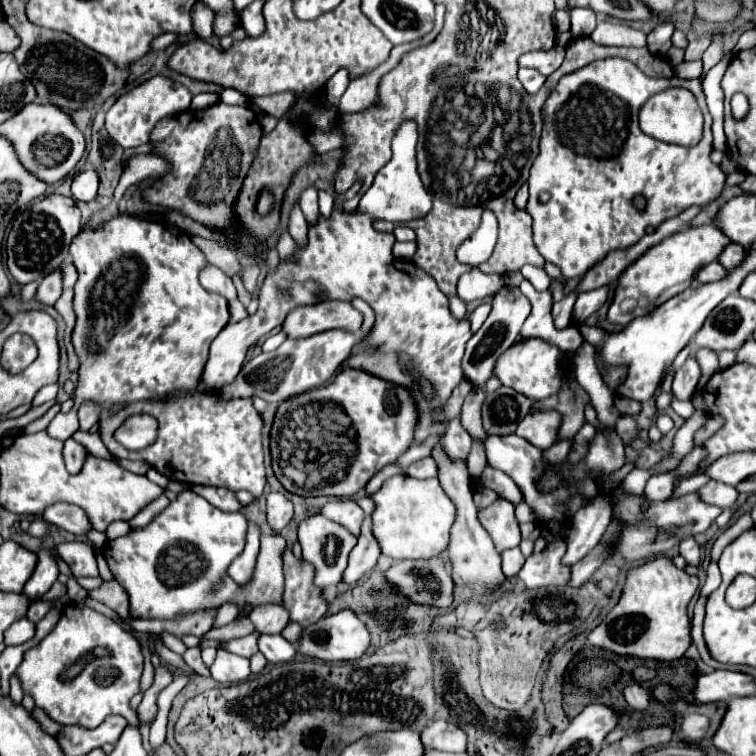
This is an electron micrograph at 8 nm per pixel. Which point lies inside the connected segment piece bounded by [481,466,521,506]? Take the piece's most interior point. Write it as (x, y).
(498, 481)

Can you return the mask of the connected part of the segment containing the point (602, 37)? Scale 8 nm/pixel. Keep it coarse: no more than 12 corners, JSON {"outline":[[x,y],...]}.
{"outline":[[599,22],[589,36],[601,46],[645,46],[645,34]]}

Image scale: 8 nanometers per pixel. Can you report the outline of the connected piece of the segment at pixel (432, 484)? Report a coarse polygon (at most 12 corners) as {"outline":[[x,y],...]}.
{"outline":[[393,476],[371,498],[385,556],[447,550],[455,506],[437,478]]}

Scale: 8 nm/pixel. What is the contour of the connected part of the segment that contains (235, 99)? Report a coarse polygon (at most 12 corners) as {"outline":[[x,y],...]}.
{"outline":[[235,88],[221,90],[221,102],[249,104]]}

